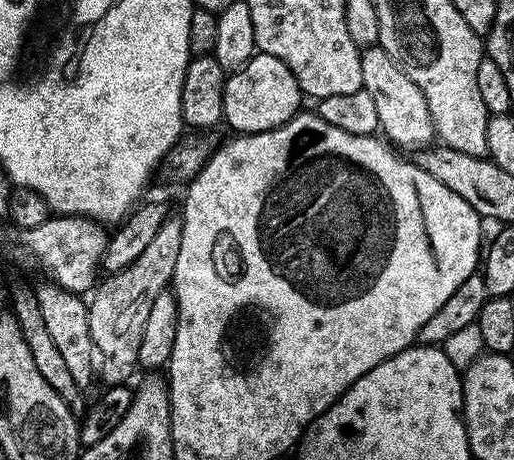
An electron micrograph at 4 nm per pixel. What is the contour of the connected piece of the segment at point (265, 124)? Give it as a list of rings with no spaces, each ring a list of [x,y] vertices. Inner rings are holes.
[[[255,52],[244,67],[229,74],[224,87],[224,111],[222,120],[234,128],[238,135],[247,133],[263,133],[272,131],[284,123],[288,123],[303,108],[304,94],[296,83],[296,75],[276,59],[276,55]]]

